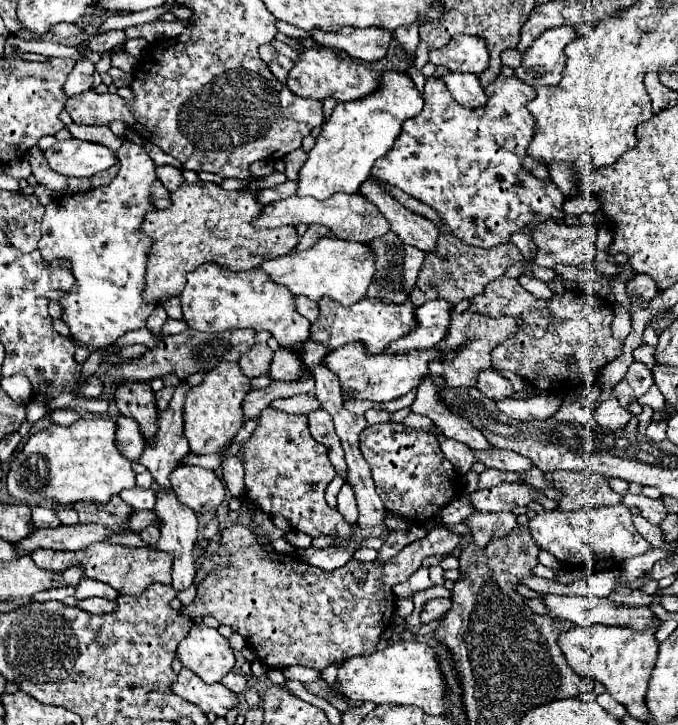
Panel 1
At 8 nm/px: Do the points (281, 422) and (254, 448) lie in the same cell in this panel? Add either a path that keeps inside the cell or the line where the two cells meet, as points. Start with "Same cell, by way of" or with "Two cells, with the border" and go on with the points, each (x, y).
Same cell, by way of (271, 438)

